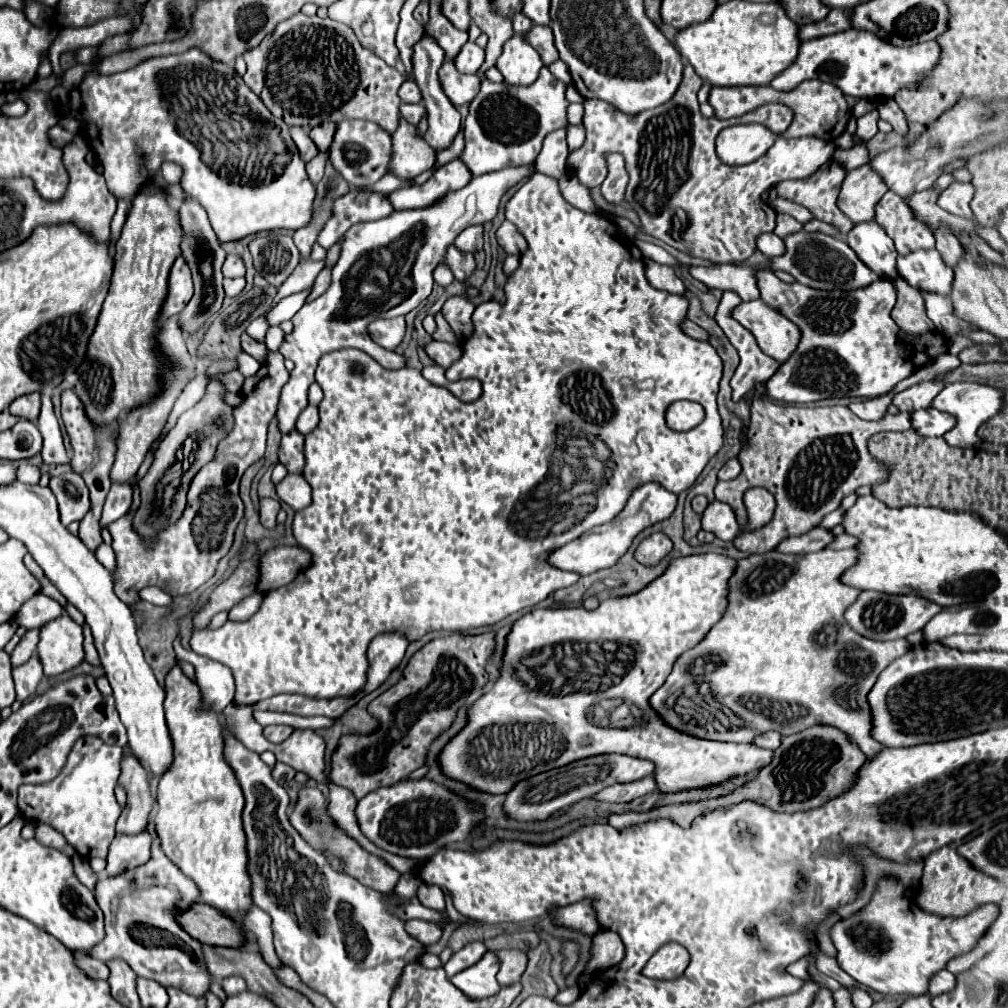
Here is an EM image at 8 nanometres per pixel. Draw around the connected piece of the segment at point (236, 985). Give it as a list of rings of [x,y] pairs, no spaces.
[[[230,976],[222,980],[222,988],[228,996],[232,996],[232,994],[238,994],[240,990],[246,990],[246,982],[240,976]]]

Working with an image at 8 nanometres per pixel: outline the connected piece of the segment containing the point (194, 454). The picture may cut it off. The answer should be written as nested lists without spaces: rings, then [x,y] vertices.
[[[216,358],[208,366],[208,370],[206,370],[208,384],[206,384],[204,398],[194,408],[190,408],[188,412],[184,412],[178,418],[176,426],[166,434],[160,448],[156,450],[150,470],[138,482],[140,508],[136,510],[136,514],[132,518],[132,526],[134,526],[134,532],[144,542],[152,544],[158,538],[158,534],[162,530],[166,530],[166,526],[172,526],[182,516],[182,510],[186,510],[186,494],[188,494],[194,474],[198,474],[198,470],[214,458],[214,450],[216,450],[218,442],[222,438],[226,438],[226,434],[230,434],[230,430],[234,428],[234,416],[232,416],[234,408],[224,402],[226,388],[222,382],[216,380],[216,376],[226,374],[236,368],[238,368],[236,358],[234,360],[232,358]]]

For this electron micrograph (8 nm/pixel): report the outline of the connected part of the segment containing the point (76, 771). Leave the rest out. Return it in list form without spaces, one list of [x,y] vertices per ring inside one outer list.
[[[82,736],[72,746],[68,762],[58,778],[44,784],[24,784],[18,788],[18,808],[26,820],[50,824],[82,854],[106,858],[114,824],[122,812],[114,796],[114,786],[120,774],[122,748],[104,744],[100,738]]]

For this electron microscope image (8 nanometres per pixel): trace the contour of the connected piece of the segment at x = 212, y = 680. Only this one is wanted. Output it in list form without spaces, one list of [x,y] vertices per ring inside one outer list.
[[[178,635],[173,642],[176,658],[194,666],[196,682],[202,688],[206,706],[212,706],[220,714],[234,700],[234,676],[220,662],[212,662],[210,658],[194,654],[192,650],[184,650],[180,642]]]

